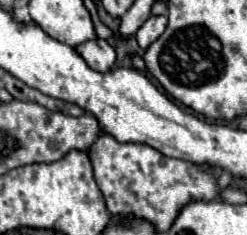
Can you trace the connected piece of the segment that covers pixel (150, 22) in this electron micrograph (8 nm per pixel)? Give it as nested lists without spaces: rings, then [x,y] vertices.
[[[150,16],[150,18],[140,26],[140,30],[136,32],[136,40],[138,40],[140,48],[146,50],[146,48],[166,30],[166,24],[168,24],[168,18],[166,18],[166,16]]]

